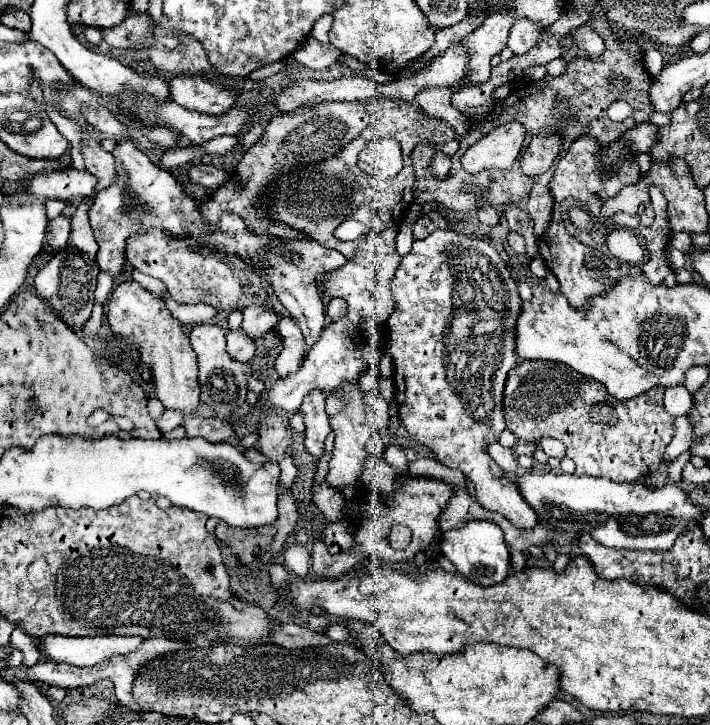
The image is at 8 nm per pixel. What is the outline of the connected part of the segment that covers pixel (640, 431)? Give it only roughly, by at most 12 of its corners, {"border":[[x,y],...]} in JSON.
{"border":[[564,364],[508,374],[506,428],[634,482],[674,436],[664,388],[620,402]]}

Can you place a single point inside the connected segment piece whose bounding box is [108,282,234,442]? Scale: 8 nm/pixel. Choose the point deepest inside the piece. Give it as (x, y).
(142, 321)

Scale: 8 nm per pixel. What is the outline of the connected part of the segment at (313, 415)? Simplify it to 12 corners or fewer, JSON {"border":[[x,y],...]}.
{"border":[[310,392],[298,414],[306,424],[306,450],[322,456],[332,430],[324,392]]}

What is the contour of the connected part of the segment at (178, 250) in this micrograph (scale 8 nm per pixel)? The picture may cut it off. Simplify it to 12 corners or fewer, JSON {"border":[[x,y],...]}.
{"border":[[164,230],[132,236],[126,260],[178,304],[236,310],[228,264]]}

